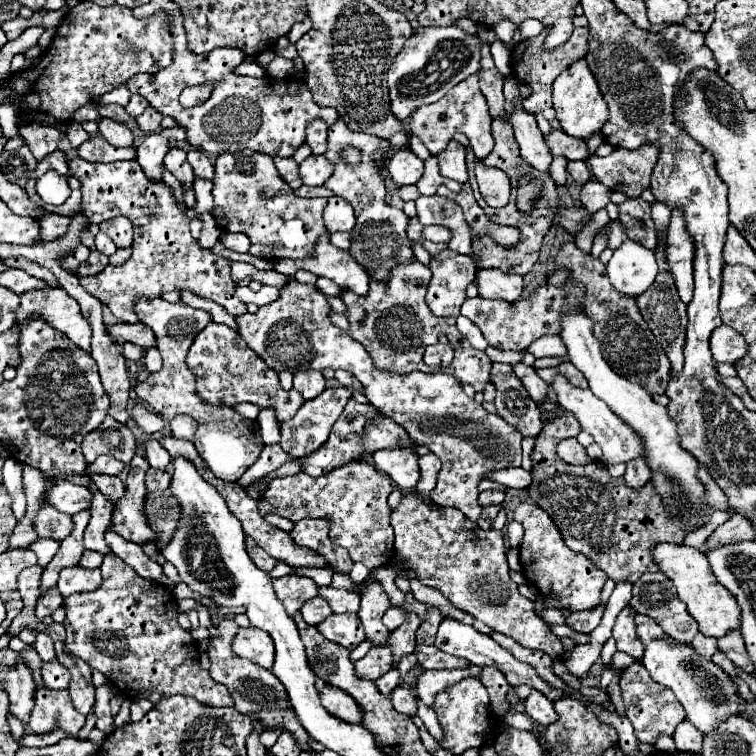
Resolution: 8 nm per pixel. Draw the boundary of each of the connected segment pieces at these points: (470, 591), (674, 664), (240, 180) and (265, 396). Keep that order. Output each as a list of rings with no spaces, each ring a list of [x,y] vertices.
[[[414,493],[402,497],[400,505],[392,511],[390,525],[396,535],[396,553],[418,573],[424,585],[438,589],[454,607],[468,611],[478,621],[484,621],[494,631],[512,637],[520,645],[540,649],[552,659],[564,657],[560,637],[552,633],[550,625],[540,615],[536,615],[534,601],[520,595],[518,585],[510,579],[502,531],[484,531],[462,511],[452,507],[438,509]]]
[[[672,637],[652,639],[646,645],[642,665],[648,669],[652,679],[674,691],[676,699],[682,703],[686,711],[688,721],[700,733],[706,735],[710,731],[716,731],[716,727],[724,719],[740,715],[740,695],[734,679],[710,659],[698,655],[698,651],[690,643],[676,643],[676,639]]]
[[[220,153],[214,167],[216,177],[212,195],[216,209],[212,215],[224,231],[244,233],[250,239],[250,255],[262,259],[306,259],[312,255],[320,235],[326,233],[322,209],[328,199],[296,197],[288,183],[278,175],[272,157],[264,153]]]
[[[210,321],[194,339],[188,357],[188,367],[196,375],[196,391],[200,399],[214,405],[228,405],[234,407],[242,401],[256,403],[258,407],[272,407],[276,409],[278,421],[290,419],[298,407],[304,403],[296,389],[284,391],[278,383],[278,373],[272,371],[264,361],[240,339],[240,335],[230,329],[228,325],[220,325]]]

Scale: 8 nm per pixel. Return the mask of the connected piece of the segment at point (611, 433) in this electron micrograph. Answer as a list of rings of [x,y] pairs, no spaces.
[[[556,373],[550,385],[552,385],[552,389],[558,395],[558,405],[564,407],[566,411],[570,411],[578,419],[580,427],[584,431],[588,431],[594,437],[594,441],[602,447],[602,451],[604,451],[602,461],[606,465],[626,463],[626,461],[630,461],[630,459],[634,459],[638,455],[644,455],[642,453],[642,441],[636,437],[636,433],[626,423],[616,419],[616,415],[608,409],[608,405],[604,401],[600,401],[598,397],[594,397],[594,393],[590,389],[574,387],[570,381],[566,381],[566,377],[562,373]]]

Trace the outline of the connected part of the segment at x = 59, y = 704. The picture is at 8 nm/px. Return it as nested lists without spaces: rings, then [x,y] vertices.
[[[40,687],[36,691],[36,705],[30,713],[28,725],[32,733],[50,733],[52,729],[62,729],[68,737],[76,737],[84,727],[84,719],[86,717],[74,709],[66,689],[52,691]]]

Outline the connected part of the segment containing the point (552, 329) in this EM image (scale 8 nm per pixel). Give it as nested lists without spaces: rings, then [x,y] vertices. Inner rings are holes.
[[[538,287],[528,299],[518,299],[516,303],[508,301],[496,301],[496,299],[484,299],[476,295],[474,299],[466,299],[462,305],[462,315],[474,321],[480,331],[484,333],[486,341],[496,349],[510,349],[510,351],[522,351],[528,349],[532,341],[544,335],[558,333],[560,329],[560,301],[564,297],[562,287]]]

